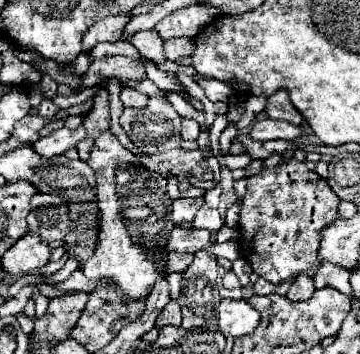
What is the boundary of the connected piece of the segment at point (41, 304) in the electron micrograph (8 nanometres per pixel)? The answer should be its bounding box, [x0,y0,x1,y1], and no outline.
[33,292,50,319]

